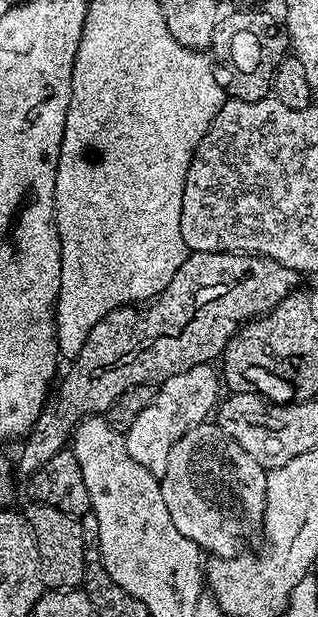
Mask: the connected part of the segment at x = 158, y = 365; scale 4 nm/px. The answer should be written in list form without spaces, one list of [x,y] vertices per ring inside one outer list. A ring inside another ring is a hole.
[[[192,251],[188,254],[187,260],[181,265],[181,269],[177,269],[177,273],[173,273],[173,281],[169,281],[169,285],[165,285],[165,289],[154,299],[150,300],[146,305],[128,305],[113,309],[105,317],[101,317],[101,321],[97,321],[97,325],[93,325],[93,329],[89,329],[89,337],[85,337],[85,345],[81,345],[81,353],[77,358],[70,360],[67,372],[58,380],[59,392],[54,392],[53,398],[48,406],[43,408],[43,412],[39,414],[39,420],[31,426],[31,434],[26,436],[31,440],[31,447],[27,451],[35,451],[35,467],[41,469],[41,465],[45,465],[45,461],[49,461],[49,457],[53,457],[58,451],[64,450],[70,444],[71,436],[75,433],[75,427],[82,419],[102,416],[111,406],[113,401],[117,401],[117,397],[121,397],[121,393],[125,393],[130,387],[137,385],[145,385],[146,383],[158,385],[164,383],[169,377],[173,377],[177,373],[185,373],[185,369],[193,369],[193,365],[201,365],[202,363],[211,363],[218,360],[223,354],[223,350],[227,347],[227,342],[238,333],[240,327],[245,323],[258,319],[259,316],[267,314],[271,311],[286,295],[292,294],[296,290],[295,287],[301,279],[300,272],[289,269],[285,265],[281,265],[277,261],[273,261],[269,257],[261,257],[260,255],[240,255],[234,251]]]

